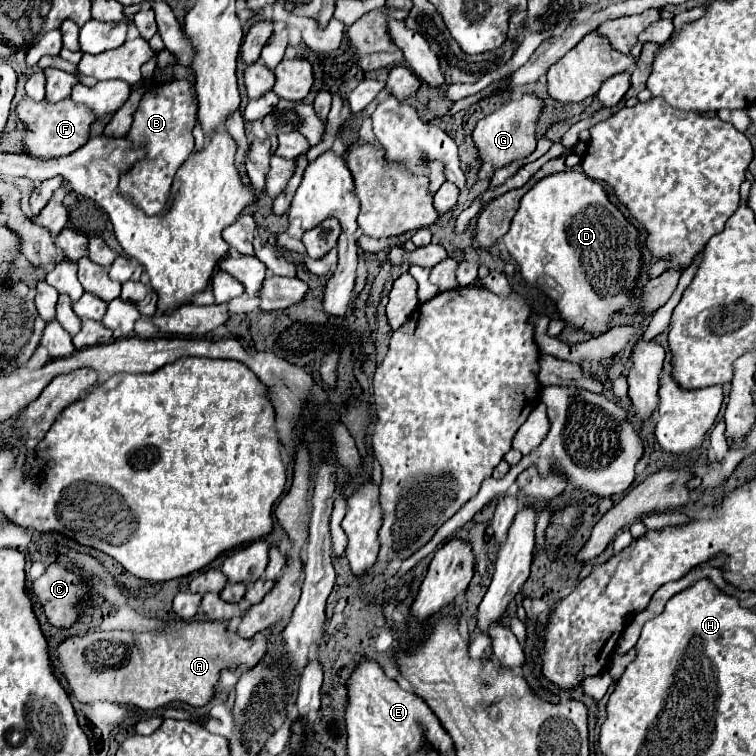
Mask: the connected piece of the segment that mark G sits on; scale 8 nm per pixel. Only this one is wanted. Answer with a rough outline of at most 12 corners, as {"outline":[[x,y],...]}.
{"outline":[[525,93],[473,131],[495,169],[535,151],[543,99]]}

